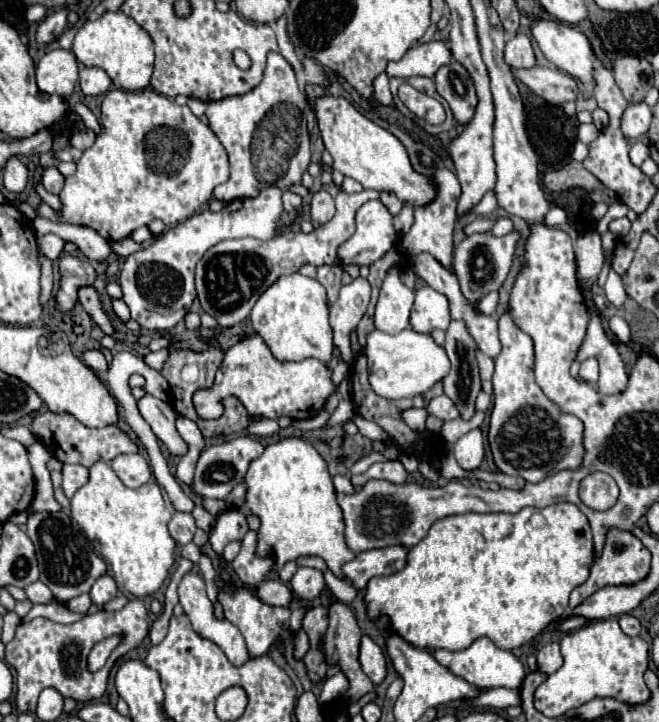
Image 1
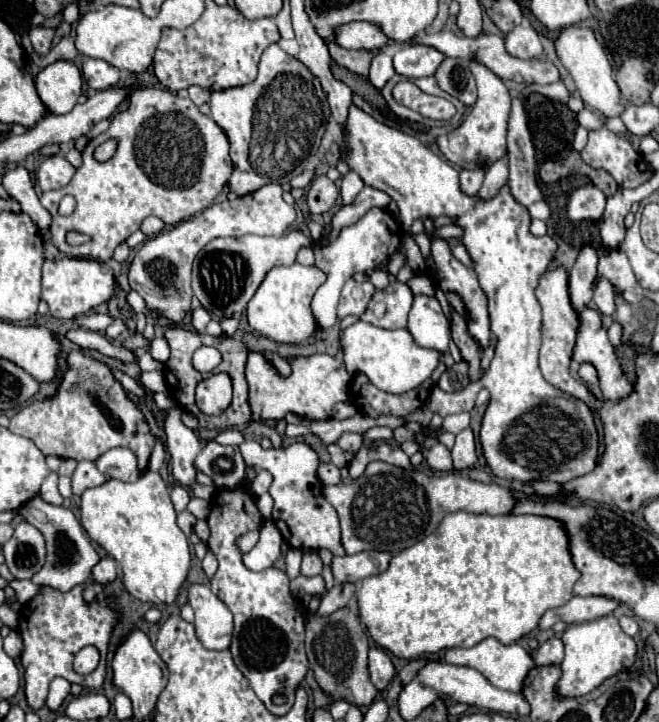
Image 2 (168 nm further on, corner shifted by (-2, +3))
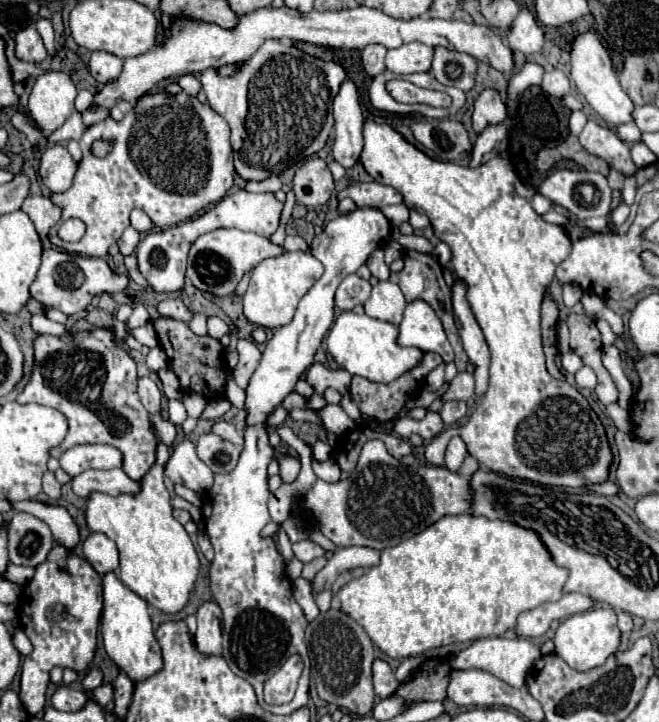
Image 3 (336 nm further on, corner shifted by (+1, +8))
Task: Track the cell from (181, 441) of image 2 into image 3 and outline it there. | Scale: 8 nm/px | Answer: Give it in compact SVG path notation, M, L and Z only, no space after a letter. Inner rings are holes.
M184 438L178 442L166 462L164 474L174 482L186 488L196 490L198 494L206 494L212 488L212 470L196 456L194 444Z

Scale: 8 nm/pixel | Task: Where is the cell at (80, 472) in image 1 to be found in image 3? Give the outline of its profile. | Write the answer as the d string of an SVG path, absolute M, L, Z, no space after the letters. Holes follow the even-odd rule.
M84 470L82 474L72 478L72 490L80 498L88 498L90 492L98 490L110 496L118 494L134 494L138 492L138 482L130 480L124 470Z

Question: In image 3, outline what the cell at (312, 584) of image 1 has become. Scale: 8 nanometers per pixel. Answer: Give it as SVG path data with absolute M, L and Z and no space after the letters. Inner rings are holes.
M300 540L300 542L294 544L294 556L296 556L300 562L306 564L306 562L318 558L318 556L324 556L324 550L322 550L318 544L310 542L310 540Z

